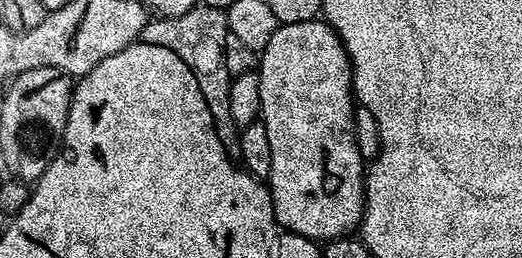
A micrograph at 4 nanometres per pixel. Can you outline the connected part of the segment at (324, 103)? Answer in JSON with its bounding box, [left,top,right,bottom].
[259,18,365,241]

